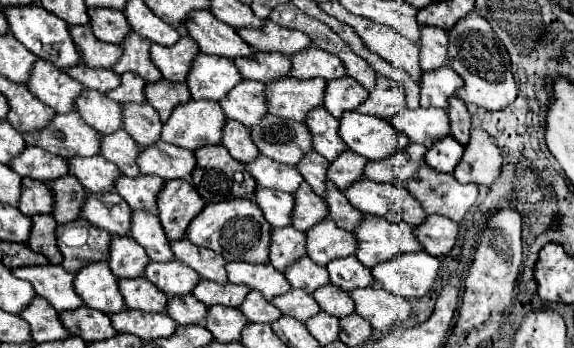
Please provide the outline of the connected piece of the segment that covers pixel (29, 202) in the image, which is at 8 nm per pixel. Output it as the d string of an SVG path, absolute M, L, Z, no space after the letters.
M22 178L22 194L20 194L20 202L16 206L22 214L26 214L26 216L50 214L52 206L54 206L54 198L44 182L32 180L32 178Z

